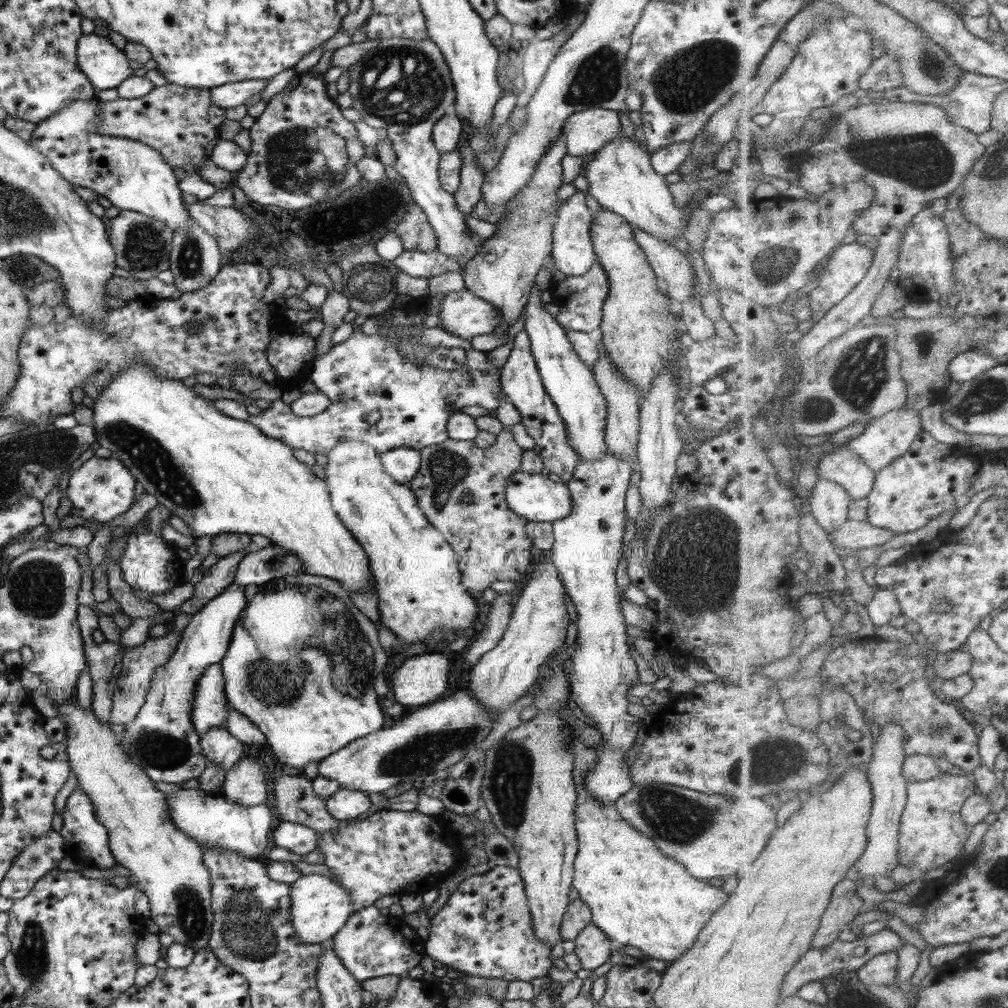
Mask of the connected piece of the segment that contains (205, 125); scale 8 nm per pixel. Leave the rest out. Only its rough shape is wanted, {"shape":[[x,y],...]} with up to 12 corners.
{"shape":[[167,83],[100,102],[96,134],[138,140],[172,166],[210,159],[224,108]]}

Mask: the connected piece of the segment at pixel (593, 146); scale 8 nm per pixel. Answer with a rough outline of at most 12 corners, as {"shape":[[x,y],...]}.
{"shape":[[576,112],[564,122],[568,155],[594,156],[620,136],[618,112]]}

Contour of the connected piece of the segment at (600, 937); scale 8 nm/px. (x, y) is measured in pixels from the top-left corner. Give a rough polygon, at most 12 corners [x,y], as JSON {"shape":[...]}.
{"shape":[[595,924],[573,940],[581,968],[594,971],[612,956],[614,944]]}

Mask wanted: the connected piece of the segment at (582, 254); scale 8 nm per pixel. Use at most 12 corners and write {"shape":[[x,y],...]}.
{"shape":[[578,189],[557,212],[551,250],[566,276],[598,263],[594,214]]}

